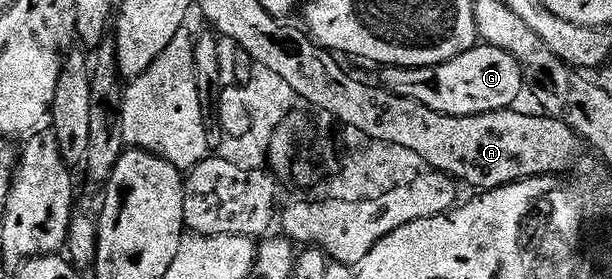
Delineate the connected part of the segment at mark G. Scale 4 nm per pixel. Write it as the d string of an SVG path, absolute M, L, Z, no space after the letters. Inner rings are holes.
M484 43L474 45L471 51L459 55L442 65L428 65L418 69L403 69L400 67L385 67L380 70L380 84L398 97L408 97L418 101L420 105L431 107L431 111L446 113L452 117L470 117L480 113L494 113L500 109L508 109L516 106L517 96L521 88L526 88L527 82L524 73L521 72L521 65L507 51L499 47L491 47Z

